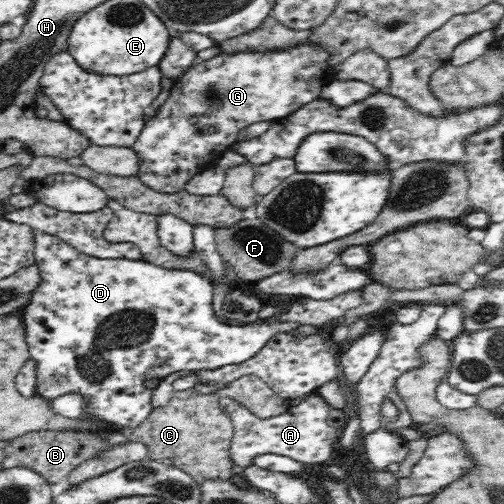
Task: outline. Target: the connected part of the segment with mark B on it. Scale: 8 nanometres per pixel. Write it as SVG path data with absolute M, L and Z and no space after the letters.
M33 431L9 441L8 448L4 452L6 456L2 462L2 468L4 470L18 467L29 468L37 472L46 482L56 484L64 476L68 476L78 464L82 464L86 460L92 460L92 458L98 458L110 446L112 445L100 439L100 436L96 433Z

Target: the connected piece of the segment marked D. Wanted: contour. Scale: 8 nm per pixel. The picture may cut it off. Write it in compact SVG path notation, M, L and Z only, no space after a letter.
M40 230L33 232L35 263L38 265L38 272L42 277L42 282L38 284L38 288L32 292L30 302L23 309L22 322L24 323L24 331L26 331L26 343L30 358L36 361L36 391L35 395L52 402L57 397L67 393L80 393L88 400L87 408L82 413L83 419L96 418L101 422L116 425L116 427L138 428L152 412L154 406L151 404L152 396L149 394L153 391L158 381L167 377L169 374L181 371L200 372L201 375L208 376L209 373L216 368L230 364L240 364L256 355L262 350L268 341L275 334L290 332L294 328L298 328L300 323L272 321L262 323L253 323L252 325L243 325L239 327L230 327L216 317L212 309L212 296L214 294L213 285L210 279L204 277L192 269L168 269L168 267L153 265L152 262L129 261L125 258L94 258L77 250L76 247L70 246L64 240L52 234L46 234Z

